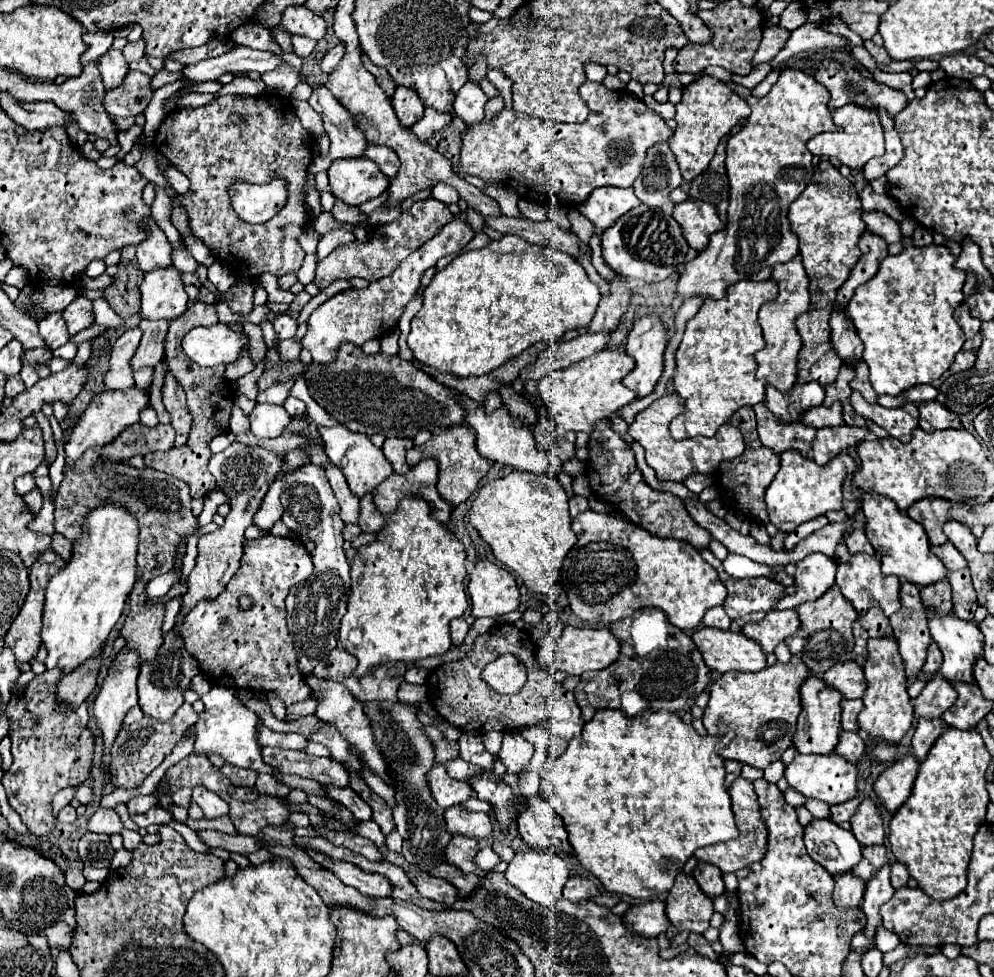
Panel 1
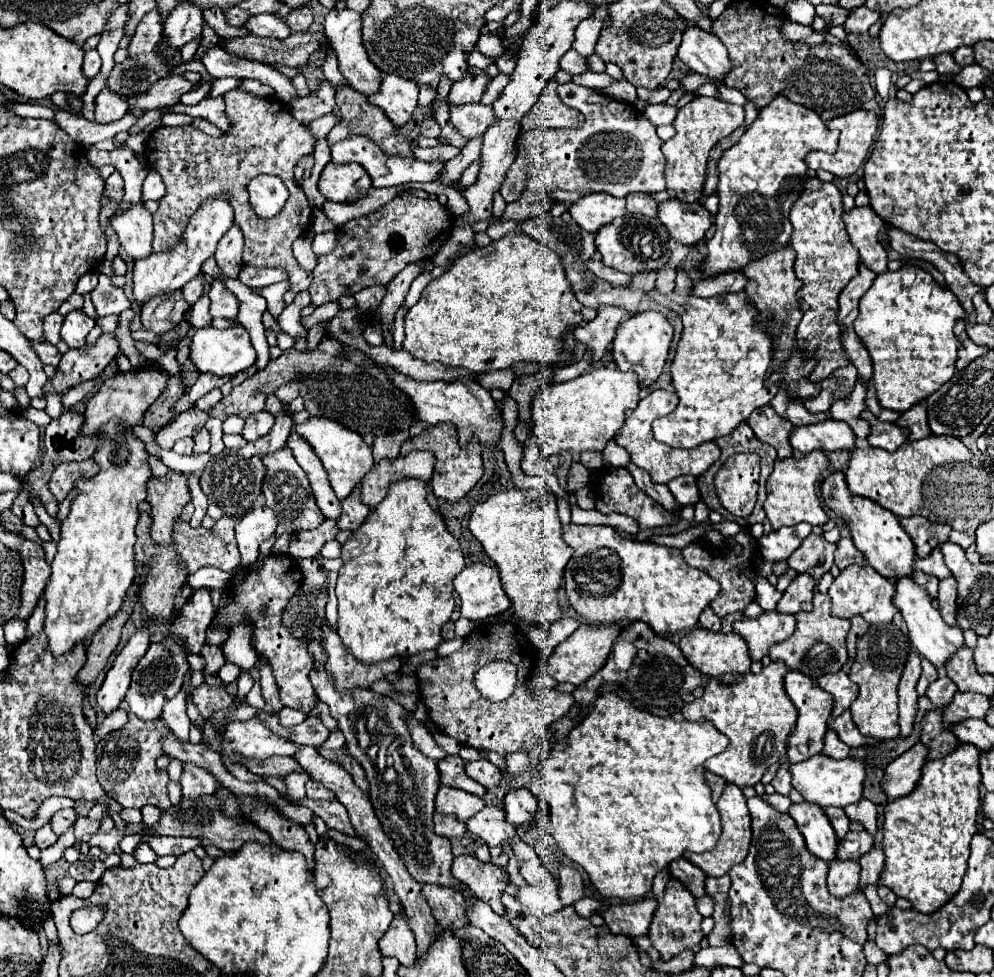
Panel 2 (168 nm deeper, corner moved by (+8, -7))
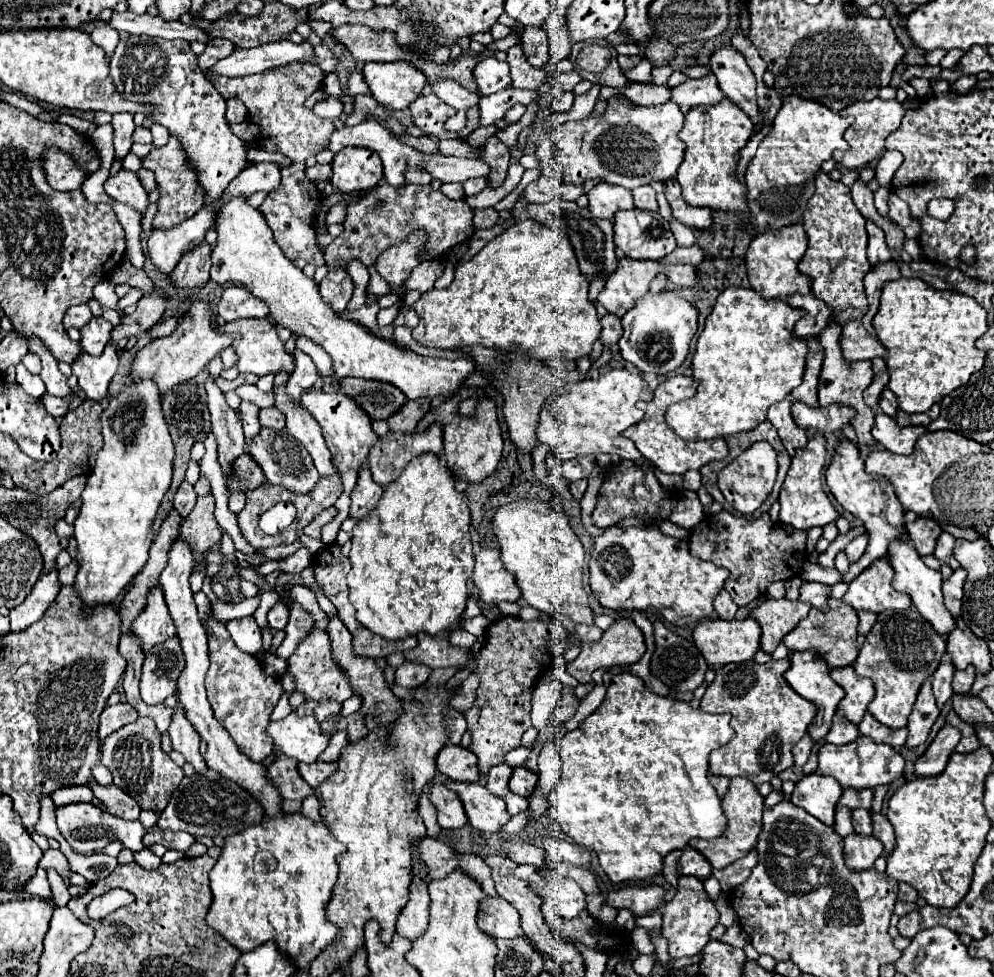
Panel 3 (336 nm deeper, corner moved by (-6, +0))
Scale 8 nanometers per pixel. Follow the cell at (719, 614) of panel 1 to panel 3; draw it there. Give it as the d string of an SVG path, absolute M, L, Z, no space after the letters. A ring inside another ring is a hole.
M722 590L722 592L714 598L714 610L716 610L718 618L722 618L722 620L728 620L728 622L730 622L730 620L734 620L734 614L736 614L738 606L732 602L730 594Z

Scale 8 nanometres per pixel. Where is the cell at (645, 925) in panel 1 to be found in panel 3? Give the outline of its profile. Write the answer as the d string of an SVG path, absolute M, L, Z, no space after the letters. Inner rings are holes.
M632 886L632 888L608 892L606 902L616 910L628 908L634 916L646 916L656 912L664 904L664 896L666 890L662 886L646 886L646 888Z

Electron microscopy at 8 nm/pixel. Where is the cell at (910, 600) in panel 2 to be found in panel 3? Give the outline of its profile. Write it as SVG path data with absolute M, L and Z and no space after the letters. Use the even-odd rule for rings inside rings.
M910 540L906 542L894 542L890 544L890 564L894 568L894 580L892 580L892 586L898 590L898 592L904 592L910 596L912 604L918 608L918 612L922 612L922 616L932 624L932 628L942 636L946 638L952 630L954 630L954 616L948 612L948 608L944 606L944 596L942 596L942 576L936 572L936 570L930 570L920 554L916 552L916 548L910 544Z

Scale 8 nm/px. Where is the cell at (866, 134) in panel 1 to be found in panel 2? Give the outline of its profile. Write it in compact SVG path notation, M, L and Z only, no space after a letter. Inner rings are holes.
M858 109L858 111L852 111L848 115L842 115L842 117L836 117L832 121L828 121L828 127L832 129L840 129L840 143L838 143L838 151L836 153L824 153L824 151L812 151L808 157L806 157L806 165L810 169L824 169L824 171L830 171L832 175L836 177L850 177L854 175L868 151L872 149L872 143L874 143L874 135L876 135L876 129L878 129L878 115L874 111L864 111L864 109Z

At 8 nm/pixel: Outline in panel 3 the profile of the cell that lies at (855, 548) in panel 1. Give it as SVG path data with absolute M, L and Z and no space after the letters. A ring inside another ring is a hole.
M860 534L858 538L854 538L848 546L846 546L846 554L848 554L848 560L854 564L854 562L858 562L860 558L862 558L862 554L866 552L866 548L868 548L868 534Z

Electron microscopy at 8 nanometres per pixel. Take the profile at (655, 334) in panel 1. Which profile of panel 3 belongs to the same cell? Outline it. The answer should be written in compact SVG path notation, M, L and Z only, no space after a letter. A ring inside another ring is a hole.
M674 292L646 294L636 306L622 316L624 336L620 338L620 354L626 362L634 364L640 372L670 374L688 356L688 344L698 330L698 310Z

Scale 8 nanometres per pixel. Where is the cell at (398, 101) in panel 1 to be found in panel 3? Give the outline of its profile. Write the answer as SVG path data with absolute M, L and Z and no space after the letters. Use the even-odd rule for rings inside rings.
M368 62L362 68L364 80L376 102L392 110L406 110L428 84L424 72L412 64L400 62Z

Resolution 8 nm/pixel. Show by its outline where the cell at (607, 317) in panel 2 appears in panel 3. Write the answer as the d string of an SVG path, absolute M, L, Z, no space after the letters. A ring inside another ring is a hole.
M620 260L618 270L606 282L602 294L598 296L598 302L606 308L608 314L622 318L638 298L646 296L650 280L656 274L664 272L662 268L662 264L650 260Z

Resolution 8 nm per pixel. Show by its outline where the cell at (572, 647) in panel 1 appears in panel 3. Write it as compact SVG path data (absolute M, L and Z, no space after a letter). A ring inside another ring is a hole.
M618 618L608 630L602 632L600 640L596 640L596 642L584 642L582 644L582 652L578 654L576 660L572 660L570 664L566 664L566 670L580 684L586 684L586 682L592 682L592 672L594 670L608 668L608 666L630 666L630 664L638 662L644 652L646 652L646 644L644 644L642 630L634 624L634 620L630 620L630 618Z

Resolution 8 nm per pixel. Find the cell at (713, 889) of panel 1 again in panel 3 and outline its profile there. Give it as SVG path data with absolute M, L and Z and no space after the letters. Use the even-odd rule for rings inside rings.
M686 846L680 850L680 860L678 860L678 868L680 874L690 874L690 876L698 876L698 880L706 880L712 876L712 868L708 864L708 860L696 852L694 848Z

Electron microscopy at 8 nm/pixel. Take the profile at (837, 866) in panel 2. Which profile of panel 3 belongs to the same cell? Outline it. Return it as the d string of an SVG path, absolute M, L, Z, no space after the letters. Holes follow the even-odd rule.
M850 834L844 838L844 860L850 870L870 870L876 858L882 854L882 844L872 836Z

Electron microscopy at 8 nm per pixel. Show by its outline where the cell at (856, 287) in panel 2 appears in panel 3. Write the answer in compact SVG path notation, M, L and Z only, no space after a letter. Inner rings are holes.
M870 220L866 222L866 230L868 230L868 260L870 260L870 264L874 266L880 262L888 262L892 258L892 252L886 248L884 232Z

